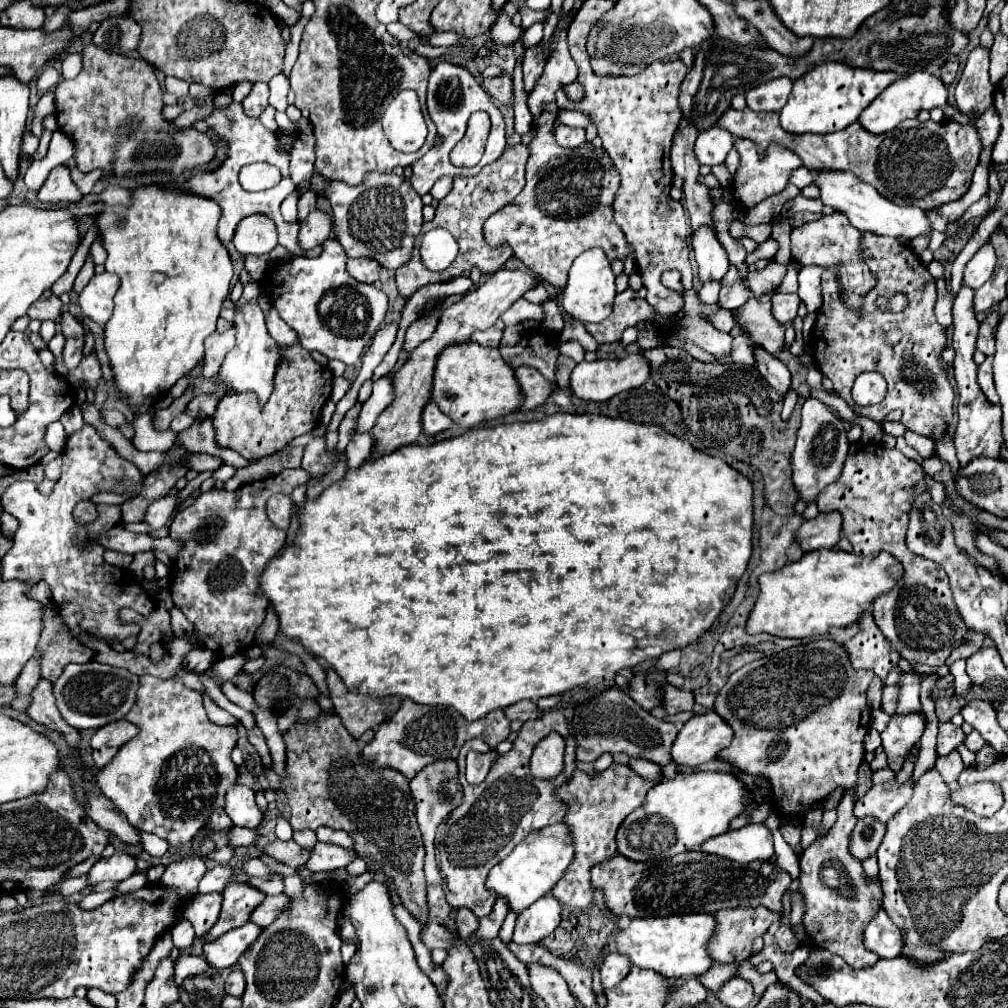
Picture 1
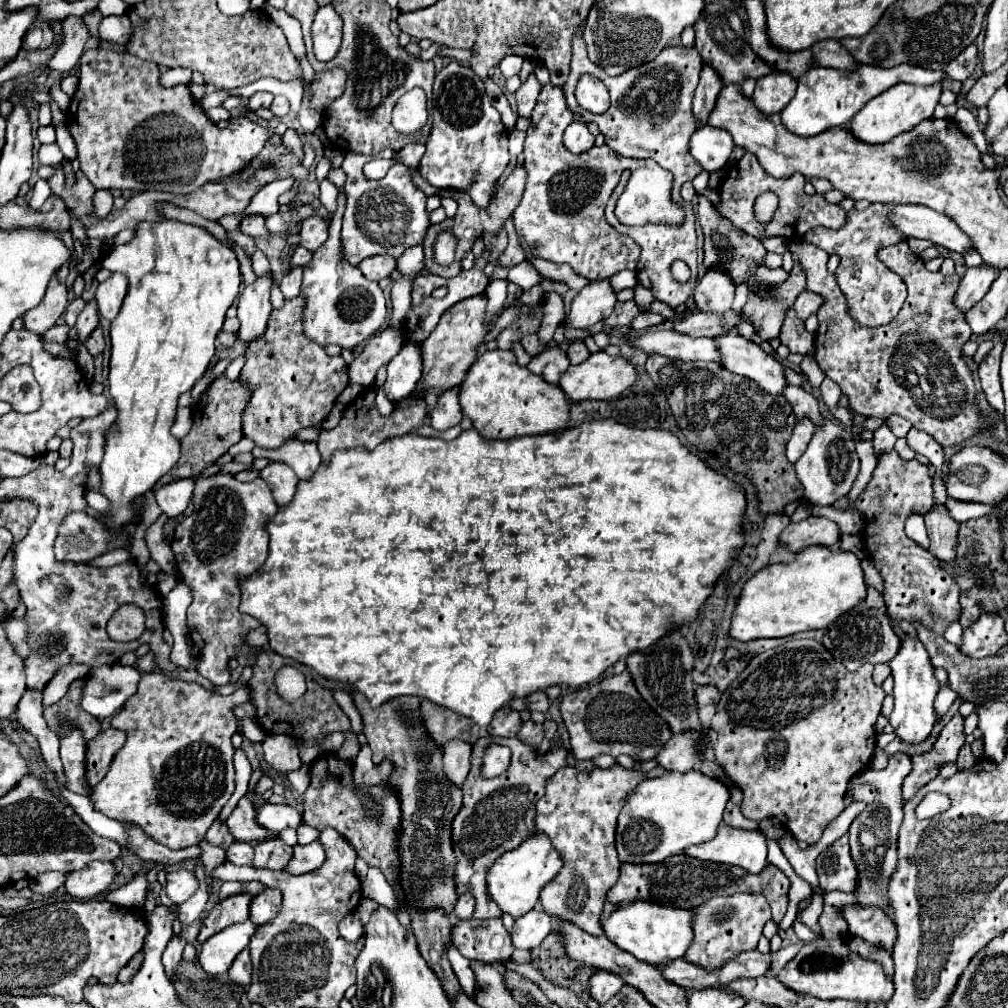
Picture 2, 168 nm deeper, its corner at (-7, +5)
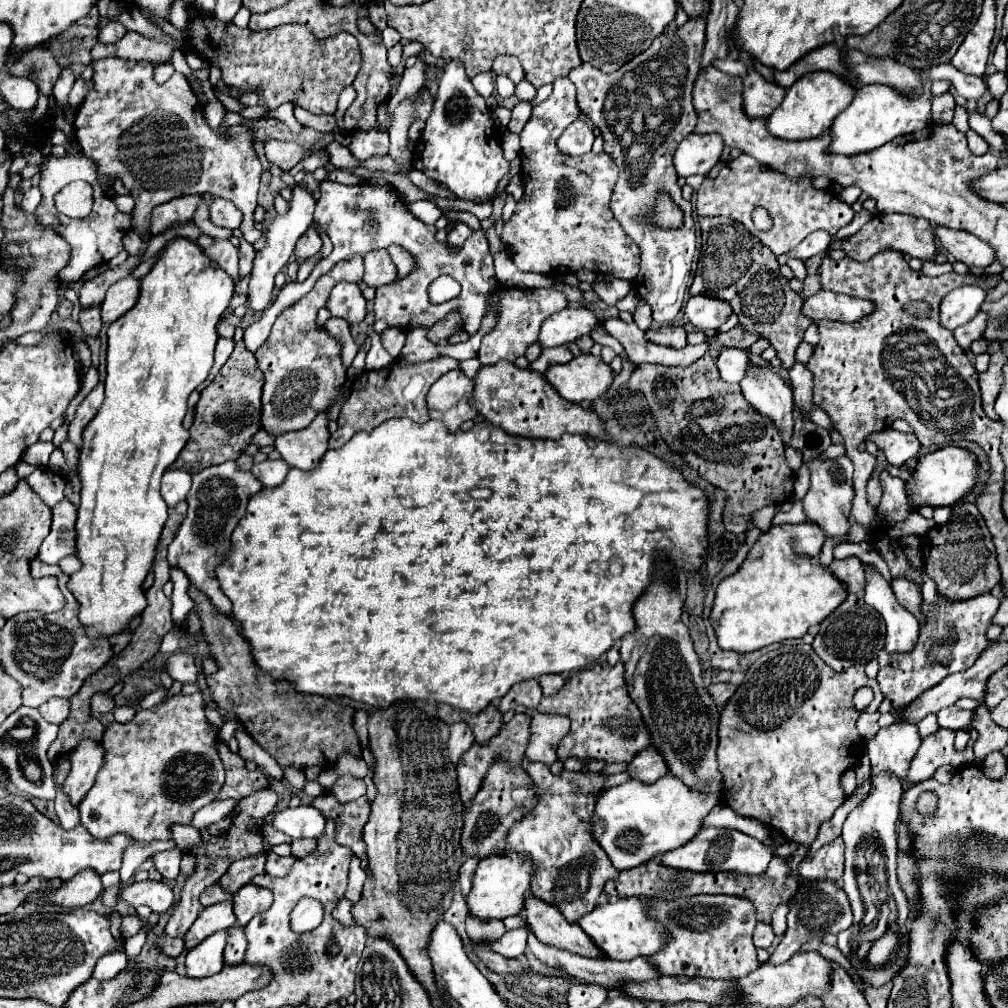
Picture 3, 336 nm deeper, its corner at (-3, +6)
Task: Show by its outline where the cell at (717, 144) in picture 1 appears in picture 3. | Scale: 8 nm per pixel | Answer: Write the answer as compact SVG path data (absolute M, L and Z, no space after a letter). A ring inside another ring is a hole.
M689 134L675 152L677 174L687 178L691 174L707 174L723 152L723 138L719 134Z

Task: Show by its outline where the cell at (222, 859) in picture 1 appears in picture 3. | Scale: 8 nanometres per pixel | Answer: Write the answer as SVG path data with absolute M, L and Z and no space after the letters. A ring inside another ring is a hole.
M165 850L153 856L155 868L161 872L165 880L175 880L179 876L179 850Z

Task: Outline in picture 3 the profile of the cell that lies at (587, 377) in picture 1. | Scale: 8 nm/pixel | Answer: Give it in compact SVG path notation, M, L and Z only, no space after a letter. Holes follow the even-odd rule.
M581 354L567 364L551 366L545 378L565 400L579 404L603 396L613 384L615 372L601 356Z

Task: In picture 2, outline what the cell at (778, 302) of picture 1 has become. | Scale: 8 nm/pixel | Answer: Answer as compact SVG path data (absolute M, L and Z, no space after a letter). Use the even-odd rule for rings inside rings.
M803 291L803 293L797 297L793 309L795 309L797 317L805 321L809 315L815 315L821 305L823 305L823 297L821 297L821 295L811 293L811 291Z

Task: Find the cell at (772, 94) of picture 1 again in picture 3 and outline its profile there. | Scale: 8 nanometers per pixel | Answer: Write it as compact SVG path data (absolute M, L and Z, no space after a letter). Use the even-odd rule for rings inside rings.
M749 72L743 80L743 108L749 118L767 118L783 100L785 88L765 80L759 72Z

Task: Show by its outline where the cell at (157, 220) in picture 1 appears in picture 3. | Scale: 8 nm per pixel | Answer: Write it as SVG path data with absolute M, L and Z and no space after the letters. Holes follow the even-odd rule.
M175 236L171 242L167 242L163 246L163 250L157 256L157 262L153 264L153 268L149 270L149 274L145 274L141 280L141 292L139 292L139 300L135 304L135 308L131 308L129 312L123 314L123 318L115 320L109 330L109 348L107 348L107 378L105 378L105 402L99 410L99 414L87 424L85 432L83 432L83 448L79 454L79 478L81 478L81 506L77 512L77 556L83 562L83 568L71 576L67 588L73 592L73 596L79 600L81 610L79 610L79 620L87 626L89 636L111 636L121 632L133 616L141 614L147 606L145 594L141 590L141 584L151 568L151 562L155 558L155 548L157 548L157 540L159 534L163 530L163 524L167 520L167 504L163 502L161 494L159 494L159 482L163 472L177 460L179 452L183 450L185 442L189 440L189 432L183 428L183 416L187 412L187 396L207 378L211 366L213 366L213 350L215 350L215 342L217 342L217 322L221 318L221 314L227 310L231 298L233 298L233 288L235 282L231 280L231 276L227 276L227 272L223 272L223 268L219 268L213 260L209 260L209 256L205 256L203 248L195 242L191 242L189 238L183 236Z

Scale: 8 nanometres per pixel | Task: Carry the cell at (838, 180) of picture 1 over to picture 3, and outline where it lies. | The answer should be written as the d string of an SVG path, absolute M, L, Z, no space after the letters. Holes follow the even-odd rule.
M931 226L935 238L941 242L945 250L949 250L959 262L967 266L987 268L995 260L995 252L989 244L979 240L975 234L967 234L963 230L943 228L943 226Z

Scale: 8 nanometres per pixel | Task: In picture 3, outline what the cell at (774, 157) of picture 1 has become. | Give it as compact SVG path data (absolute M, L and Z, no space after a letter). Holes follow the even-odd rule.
M741 154L739 158L727 162L719 176L711 182L713 192L709 192L709 180L701 184L695 198L695 210L699 216L727 216L735 222L741 222L753 236L757 236L775 256L793 250L807 234L815 230L825 230L829 234L835 234L839 228L851 222L853 208L841 200L837 200L835 194L829 190L815 190L811 186L811 180L799 180L791 182L785 174L775 170L763 170L761 164ZM755 206L763 206L769 210L773 218L773 228L769 232L755 230L751 222L751 210Z

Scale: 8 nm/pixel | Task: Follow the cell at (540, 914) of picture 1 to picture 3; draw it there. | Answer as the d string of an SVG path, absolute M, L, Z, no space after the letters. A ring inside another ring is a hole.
M523 926L523 928L517 928L517 930L507 930L495 944L493 944L493 950L499 952L501 956L507 956L507 958L521 958L525 954L525 948L527 948L527 936L529 936L529 928Z

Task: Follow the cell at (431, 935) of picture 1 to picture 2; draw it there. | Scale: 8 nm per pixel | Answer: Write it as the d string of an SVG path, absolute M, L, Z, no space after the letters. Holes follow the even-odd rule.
M501 919L459 921L453 927L453 945L463 957L481 963L509 961L513 955L513 945Z

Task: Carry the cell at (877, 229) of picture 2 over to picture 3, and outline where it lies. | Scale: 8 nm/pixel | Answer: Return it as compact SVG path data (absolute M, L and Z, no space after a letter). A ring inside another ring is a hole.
M877 214L873 216L857 234L849 236L847 240L833 240L829 244L831 250L843 250L849 258L853 260L869 260L873 254L887 250L887 248L895 248L901 252L907 252L913 258L921 258L921 260L929 260L935 256L935 236L931 232L931 224L927 220L919 220L915 216L907 216L907 214Z

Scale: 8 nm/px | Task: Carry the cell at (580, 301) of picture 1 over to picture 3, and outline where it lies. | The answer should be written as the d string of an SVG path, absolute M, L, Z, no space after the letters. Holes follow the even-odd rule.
M587 306L565 308L563 312L557 312L543 322L539 342L543 348L573 342L579 336L589 334L597 322L597 314Z

